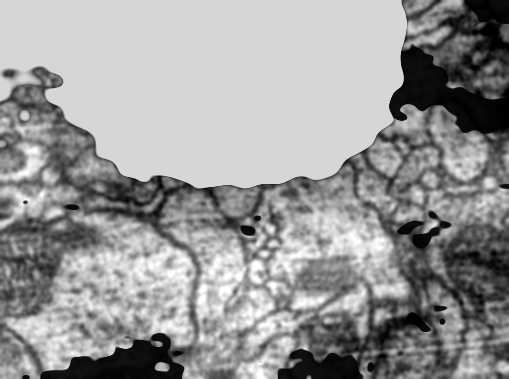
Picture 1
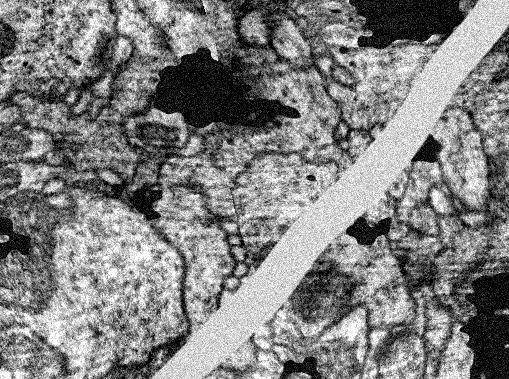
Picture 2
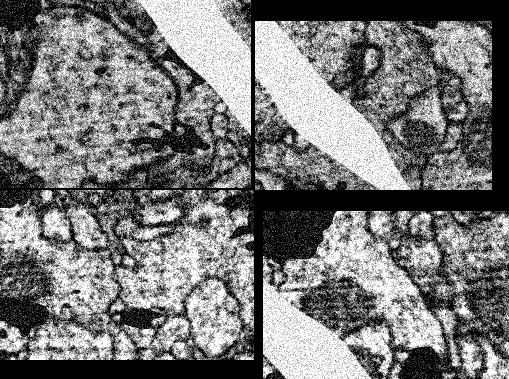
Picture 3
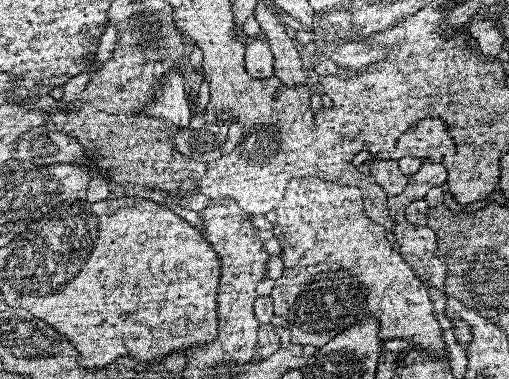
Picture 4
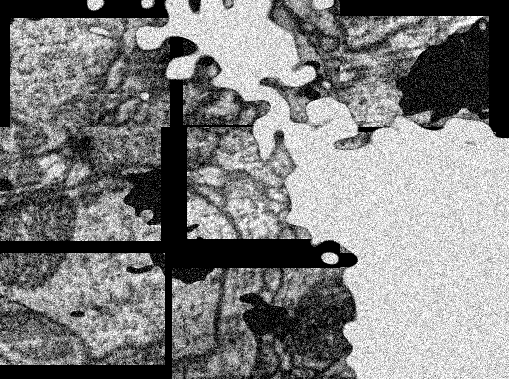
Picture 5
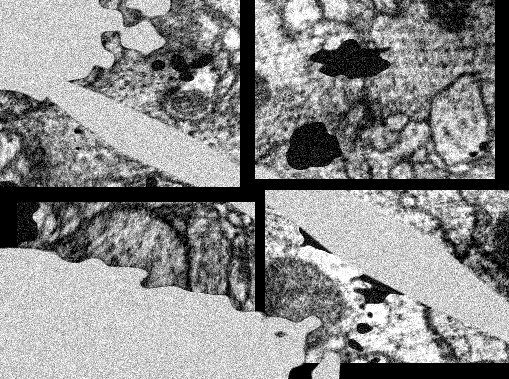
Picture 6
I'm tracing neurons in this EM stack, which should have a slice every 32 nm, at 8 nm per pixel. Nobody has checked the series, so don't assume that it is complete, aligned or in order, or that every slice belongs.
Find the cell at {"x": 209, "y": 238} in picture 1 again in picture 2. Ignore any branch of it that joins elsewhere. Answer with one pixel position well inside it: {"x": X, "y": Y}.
{"x": 177, "y": 215}

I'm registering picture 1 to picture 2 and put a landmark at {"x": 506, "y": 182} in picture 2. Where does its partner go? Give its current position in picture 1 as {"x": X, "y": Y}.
{"x": 502, "y": 165}

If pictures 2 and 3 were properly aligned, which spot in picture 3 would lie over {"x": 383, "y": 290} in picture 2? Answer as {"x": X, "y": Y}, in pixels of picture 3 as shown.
{"x": 399, "y": 303}

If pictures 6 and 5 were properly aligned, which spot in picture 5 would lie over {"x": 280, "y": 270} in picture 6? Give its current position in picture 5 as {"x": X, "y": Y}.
{"x": 315, "y": 292}

